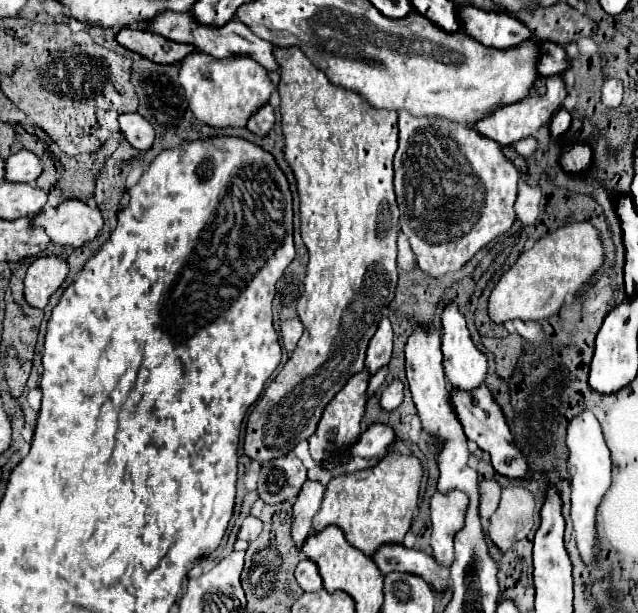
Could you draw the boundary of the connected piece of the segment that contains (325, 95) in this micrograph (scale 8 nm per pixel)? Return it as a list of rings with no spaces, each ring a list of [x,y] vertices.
[[[291,47],[291,49],[277,49],[275,57],[279,61],[279,73],[281,73],[281,83],[277,87],[279,95],[281,95],[281,125],[283,125],[283,135],[285,135],[285,161],[289,163],[295,181],[297,181],[297,191],[299,191],[299,217],[301,217],[301,239],[305,243],[305,247],[309,249],[309,263],[307,263],[307,275],[303,279],[303,295],[297,303],[297,313],[299,319],[305,325],[305,333],[297,343],[297,349],[291,353],[289,361],[285,363],[285,367],[279,371],[279,375],[269,383],[269,387],[265,387],[261,399],[257,401],[255,409],[251,411],[249,419],[247,419],[247,429],[245,429],[245,439],[243,439],[243,451],[249,459],[265,463],[271,461],[275,457],[283,457],[289,451],[293,451],[293,447],[303,441],[309,439],[315,433],[315,427],[319,423],[319,417],[323,413],[323,409],[327,407],[327,403],[335,397],[335,393],[339,393],[339,389],[343,389],[343,385],[349,381],[349,377],[357,375],[363,371],[363,353],[367,349],[367,341],[373,337],[385,307],[393,301],[395,295],[395,287],[397,287],[397,233],[399,233],[399,209],[395,203],[395,193],[393,193],[393,155],[397,149],[397,111],[387,111],[387,109],[373,109],[361,95],[357,95],[355,91],[347,91],[347,89],[339,89],[335,85],[331,85],[331,81],[327,81],[325,73],[319,71],[299,49]]]

